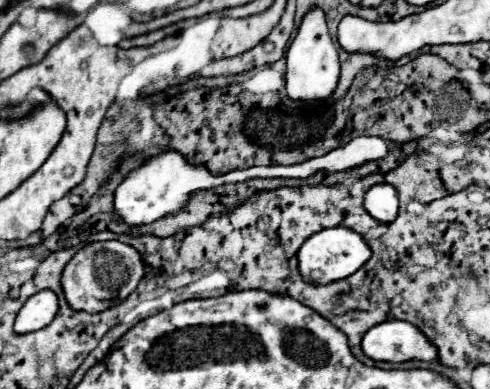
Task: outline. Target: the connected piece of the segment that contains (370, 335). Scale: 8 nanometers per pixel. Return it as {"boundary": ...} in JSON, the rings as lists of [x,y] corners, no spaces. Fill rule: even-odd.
{"boundary":[[[390,320],[370,328],[362,338],[362,350],[372,360],[384,362],[438,362],[436,346],[416,326],[404,320]]]}

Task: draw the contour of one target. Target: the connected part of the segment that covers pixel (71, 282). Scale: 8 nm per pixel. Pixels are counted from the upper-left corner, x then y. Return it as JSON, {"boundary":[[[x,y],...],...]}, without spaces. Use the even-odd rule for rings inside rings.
{"boundary":[[[106,240],[106,242],[92,242],[82,246],[68,266],[62,272],[62,288],[66,294],[68,304],[74,310],[84,310],[90,314],[102,312],[122,300],[126,300],[138,286],[138,282],[150,272],[152,268],[142,260],[142,254],[120,242],[120,240]]]}

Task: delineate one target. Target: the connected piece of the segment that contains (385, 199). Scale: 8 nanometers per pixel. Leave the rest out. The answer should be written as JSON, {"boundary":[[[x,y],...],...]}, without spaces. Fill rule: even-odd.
{"boundary":[[[386,182],[370,186],[364,194],[364,208],[378,222],[384,222],[384,224],[392,222],[398,214],[398,192],[396,192],[396,188],[392,184],[386,184]]]}

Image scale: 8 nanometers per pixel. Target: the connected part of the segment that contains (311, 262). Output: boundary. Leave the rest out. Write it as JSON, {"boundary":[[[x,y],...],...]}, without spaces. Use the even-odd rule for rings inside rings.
{"boundary":[[[334,226],[334,228],[326,228],[314,236],[310,236],[300,252],[298,252],[298,268],[300,274],[304,276],[306,282],[314,282],[314,284],[330,284],[342,278],[348,278],[350,274],[354,274],[358,268],[362,268],[372,256],[372,250],[368,246],[368,242],[364,240],[362,234],[346,228],[346,226]]]}

